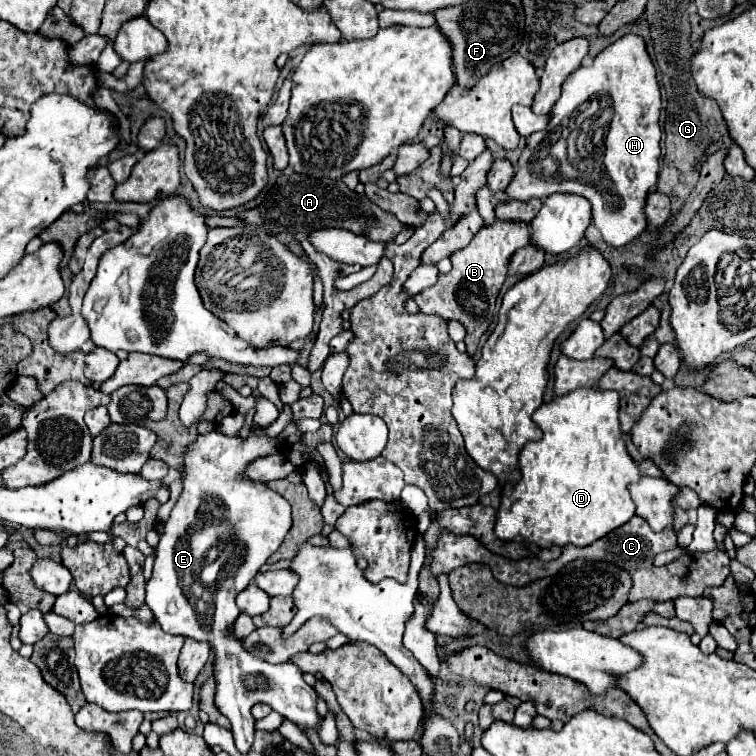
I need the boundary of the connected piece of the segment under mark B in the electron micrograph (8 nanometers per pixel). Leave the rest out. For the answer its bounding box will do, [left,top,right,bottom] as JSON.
[414,220,530,356]

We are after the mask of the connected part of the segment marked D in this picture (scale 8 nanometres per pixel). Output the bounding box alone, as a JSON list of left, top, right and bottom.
[494,388,640,548]

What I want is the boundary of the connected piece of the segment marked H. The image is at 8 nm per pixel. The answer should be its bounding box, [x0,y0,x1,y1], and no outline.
[494,34,660,246]

